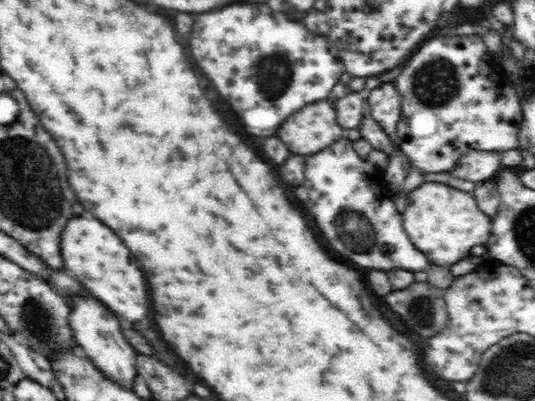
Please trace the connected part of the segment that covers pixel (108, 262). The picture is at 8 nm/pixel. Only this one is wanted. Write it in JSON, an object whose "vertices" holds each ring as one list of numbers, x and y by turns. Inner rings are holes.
{"vertices":[[73,218,69,220,69,228,65,228,65,240,61,240,61,254,65,260,65,268,75,274,75,278,93,292,101,302,109,304,119,316,129,322,139,322,149,314,149,294,145,276,131,258,125,244,113,234,113,230,101,226,95,218]]}

